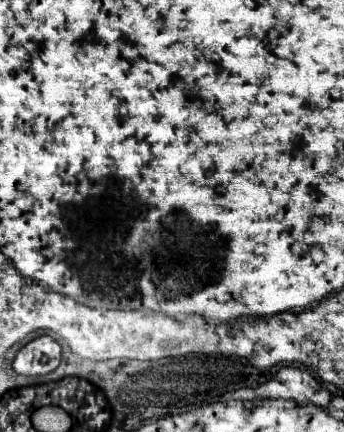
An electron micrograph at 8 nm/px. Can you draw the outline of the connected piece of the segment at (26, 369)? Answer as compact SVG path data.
M38 337L24 345L16 359L14 371L20 375L46 375L60 363L60 345L52 337Z

